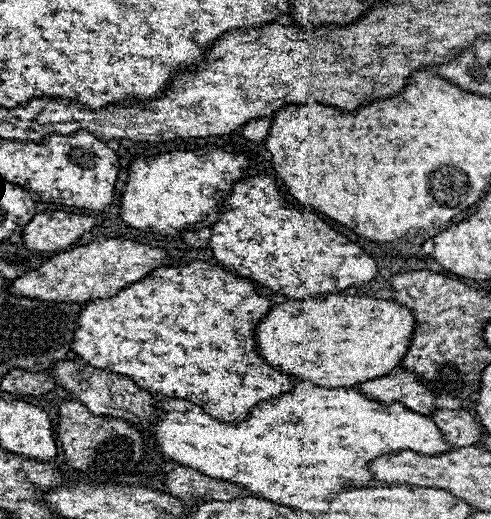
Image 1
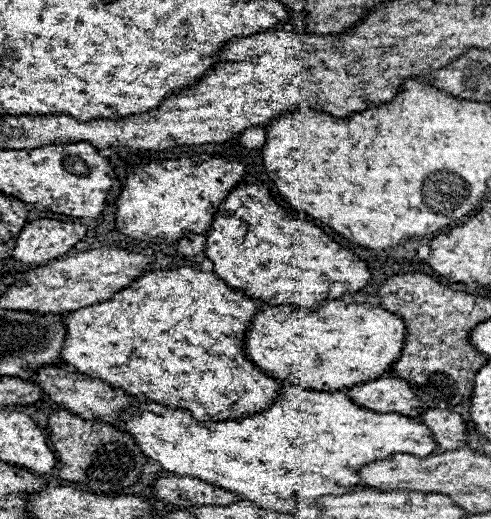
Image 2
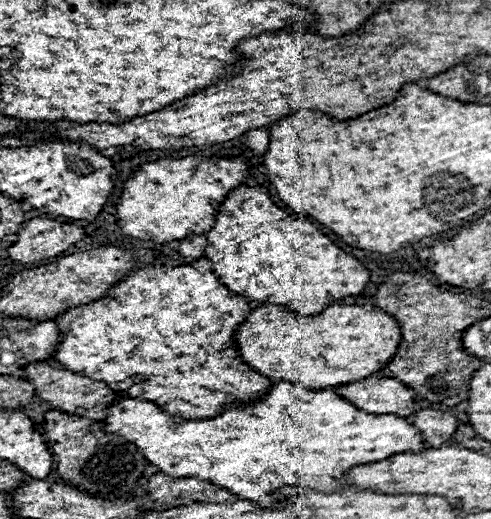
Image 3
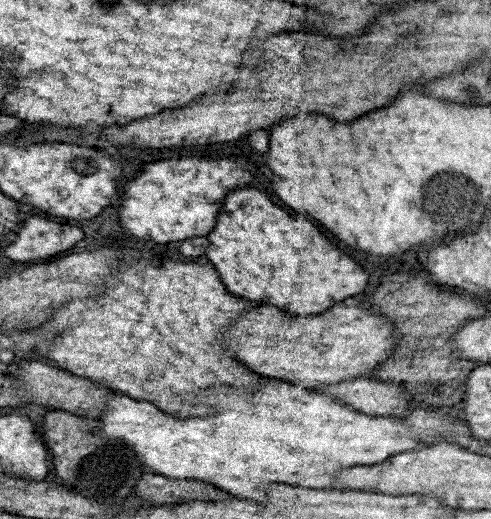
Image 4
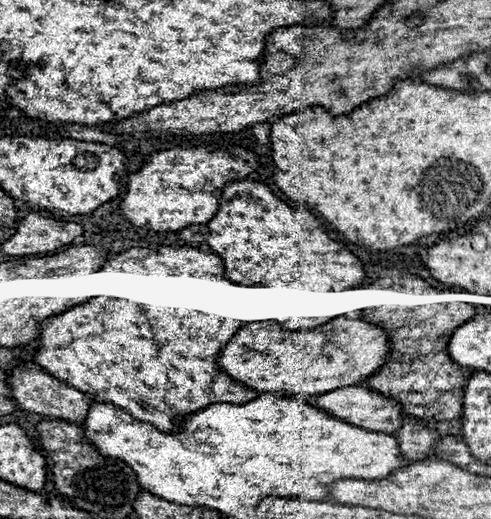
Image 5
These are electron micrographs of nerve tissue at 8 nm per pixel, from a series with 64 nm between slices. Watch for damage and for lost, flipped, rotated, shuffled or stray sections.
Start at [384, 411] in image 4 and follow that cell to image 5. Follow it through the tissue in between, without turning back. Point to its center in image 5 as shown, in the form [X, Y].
[365, 409]

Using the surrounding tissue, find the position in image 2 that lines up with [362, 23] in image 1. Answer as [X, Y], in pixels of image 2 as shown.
[354, 28]

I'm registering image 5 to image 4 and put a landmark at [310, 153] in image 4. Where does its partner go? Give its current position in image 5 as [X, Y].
[310, 145]

